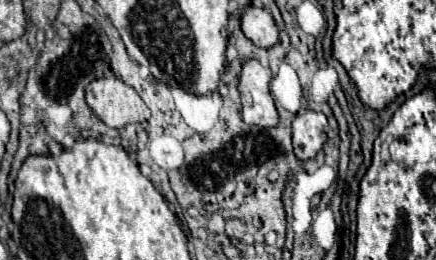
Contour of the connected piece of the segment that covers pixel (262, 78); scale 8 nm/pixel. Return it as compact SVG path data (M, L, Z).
M247 58L241 64L237 76L237 90L241 96L241 118L247 124L271 128L279 122L273 98L269 94L271 70L255 58Z

